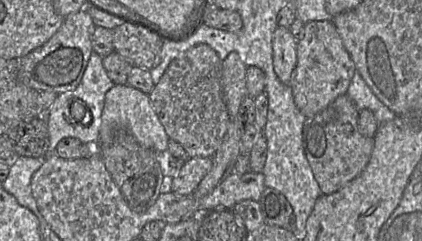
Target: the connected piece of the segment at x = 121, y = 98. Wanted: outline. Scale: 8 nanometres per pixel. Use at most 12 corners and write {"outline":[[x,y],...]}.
{"outline":[[127,84],[105,95],[99,144],[127,131],[156,153],[169,137],[149,95]]}

